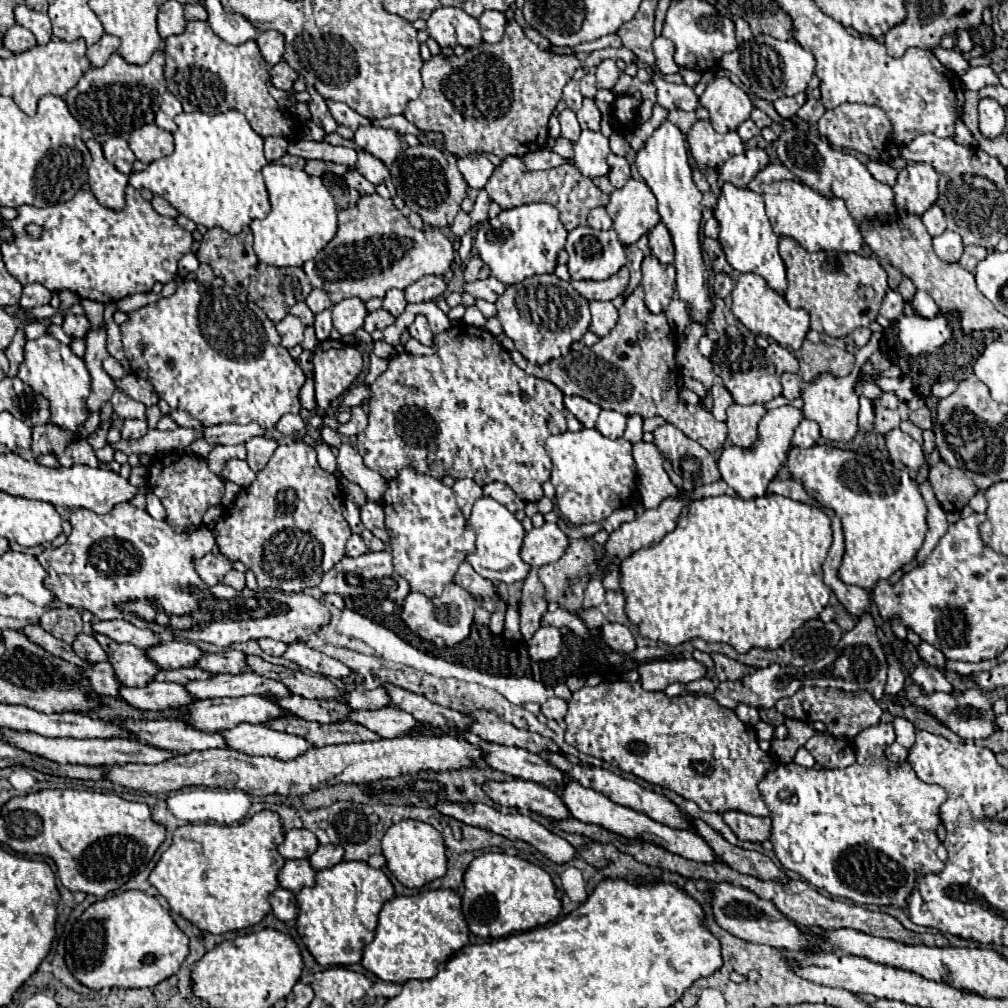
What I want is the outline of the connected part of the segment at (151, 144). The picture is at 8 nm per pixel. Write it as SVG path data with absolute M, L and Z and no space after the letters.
M145 124L131 134L129 146L139 162L149 164L173 152L173 136L157 124Z

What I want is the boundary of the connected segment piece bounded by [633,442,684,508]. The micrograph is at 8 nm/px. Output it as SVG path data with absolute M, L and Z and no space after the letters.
M653 442L633 444L633 458L641 484L639 494L645 508L657 508L665 498L683 496L684 490L671 484L667 472L663 470L663 458Z

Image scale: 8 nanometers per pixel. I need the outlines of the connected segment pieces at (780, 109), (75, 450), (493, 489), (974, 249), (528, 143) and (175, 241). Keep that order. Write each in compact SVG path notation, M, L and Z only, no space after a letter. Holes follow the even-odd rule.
M787 96L775 100L773 106L775 106L777 114L783 116L783 118L793 118L797 114L797 110L799 110L799 102L795 98L787 98Z
M75 440L71 442L63 452L53 454L61 466L73 466L73 464L85 464L85 466L101 466L95 458L95 452L87 440Z
M491 482L491 484L483 486L483 496L489 496L489 498L497 500L509 512L517 512L517 510L525 508L525 502L521 498L517 498L515 492L507 484L503 484L503 482Z
M967 246L965 252L963 252L963 256L961 256L961 260L959 260L959 264L961 264L965 270L975 272L975 266L977 266L979 260L983 260L985 256L987 256L987 250L985 250L985 248L981 248L981 246Z
M511 20L499 44L481 42L477 48L469 48L467 64L461 68L455 68L453 60L441 54L425 62L421 68L423 90L417 100L407 104L403 116L419 130L443 132L445 148L455 156L483 150L499 158L521 158L545 146L549 116L561 100L563 86L571 80L573 72L577 68L597 66L605 58L621 58L627 64L635 60L633 52L627 48L595 50L587 60L553 54L533 44L523 28Z
M133 186L127 188L127 206L121 212L101 206L91 192L83 190L69 202L45 208L25 204L17 212L19 216L9 222L15 240L1 244L9 274L23 286L37 282L51 292L71 290L81 298L103 304L137 292L151 292L155 282L167 284L177 272L177 262L191 252L193 244L191 232L183 230L173 218L159 216ZM29 224L41 228L39 238L25 232Z

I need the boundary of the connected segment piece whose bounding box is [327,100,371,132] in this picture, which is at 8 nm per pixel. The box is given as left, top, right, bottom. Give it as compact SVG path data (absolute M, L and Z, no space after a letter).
M327 100L327 106L329 106L329 110L331 110L335 122L337 122L337 124L343 124L343 126L347 126L347 128L351 128L353 132L355 132L355 128L359 128L359 126L371 124L371 120L367 120L365 116L357 114L355 110L351 110L347 104Z

